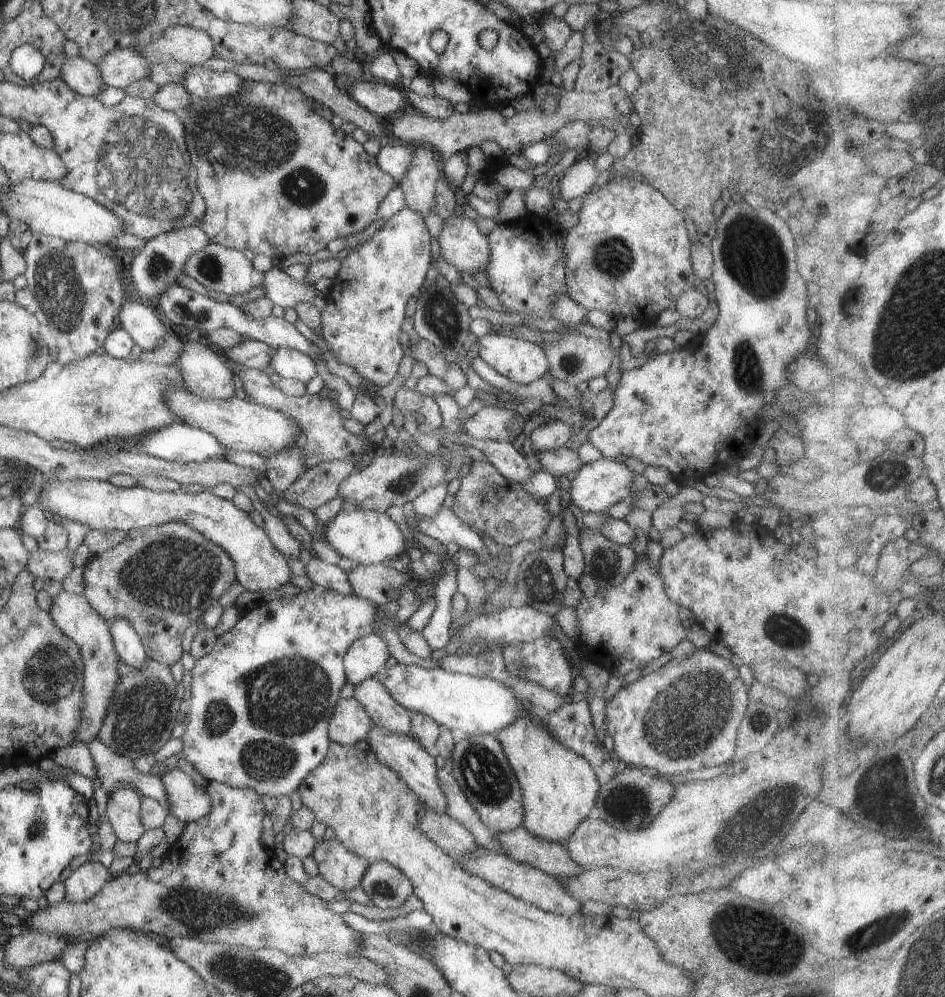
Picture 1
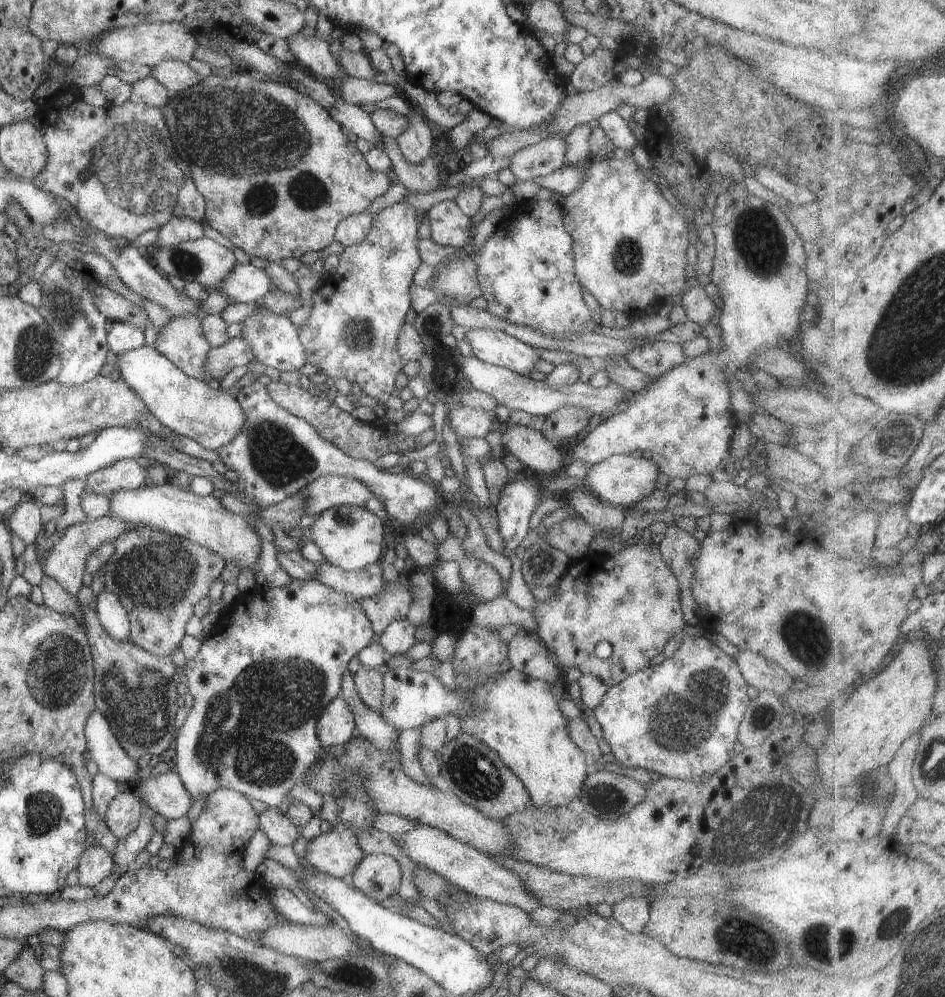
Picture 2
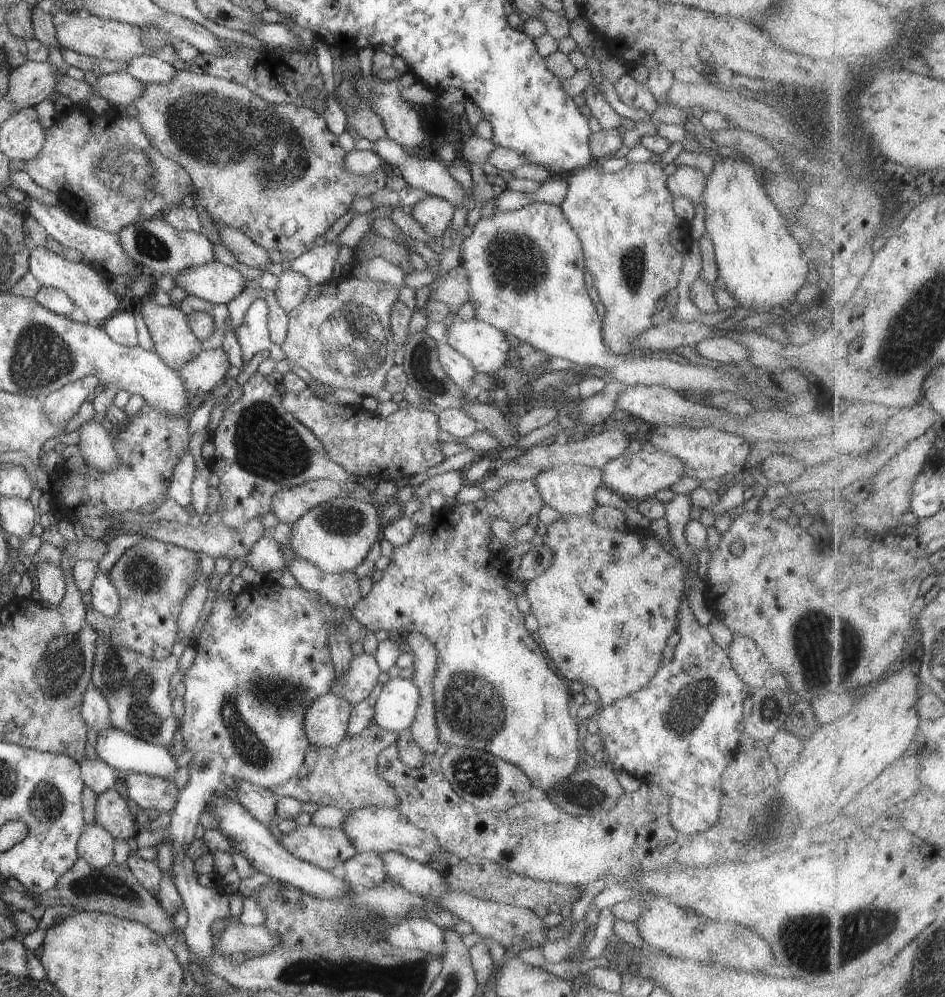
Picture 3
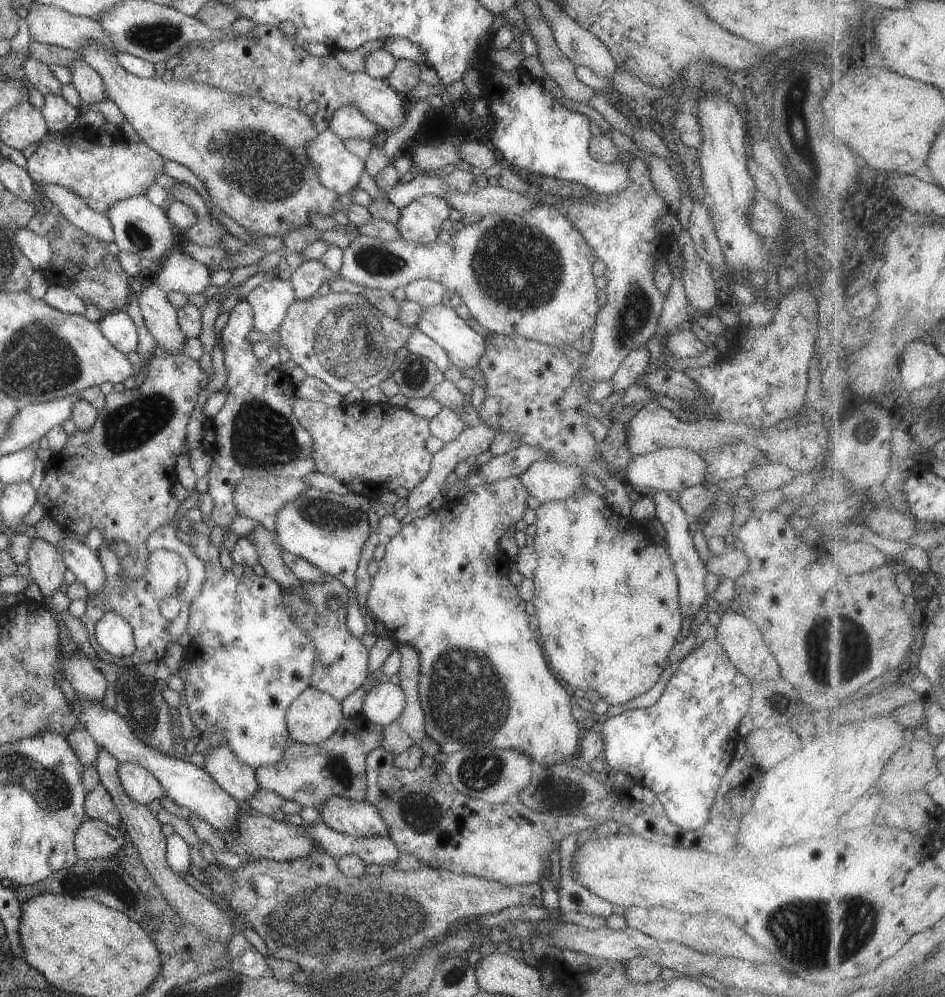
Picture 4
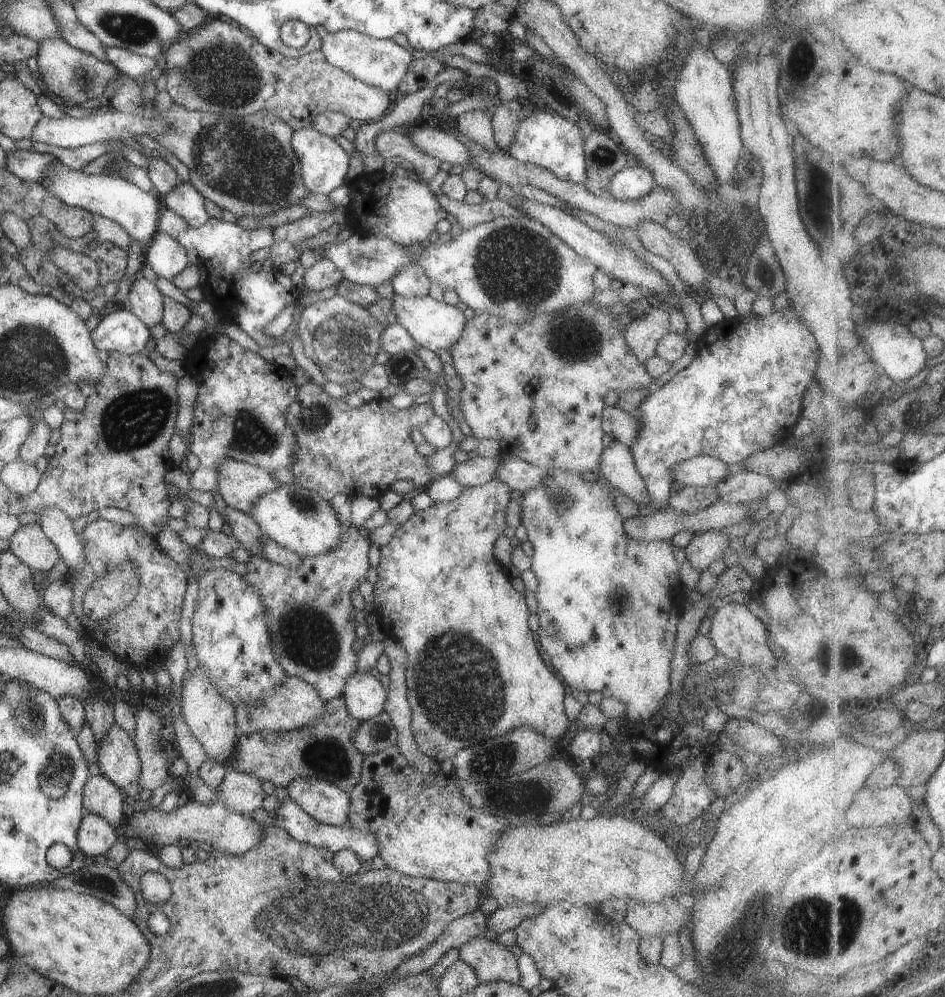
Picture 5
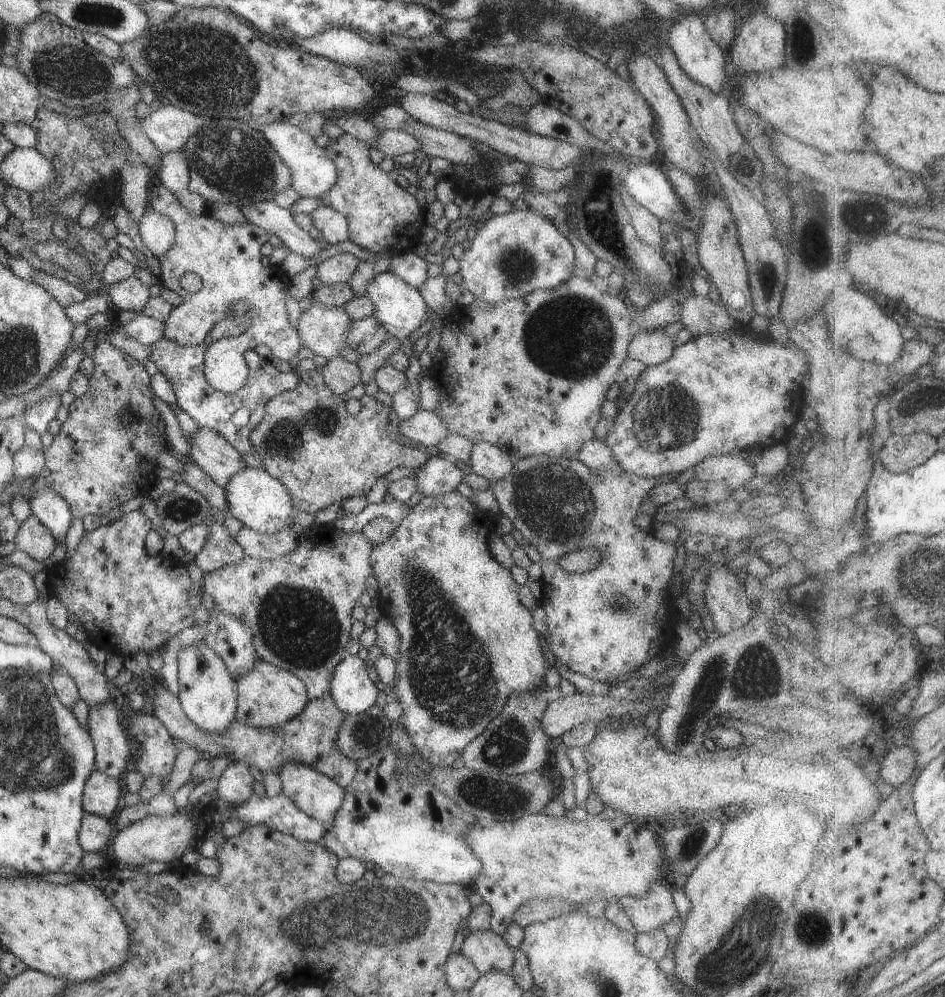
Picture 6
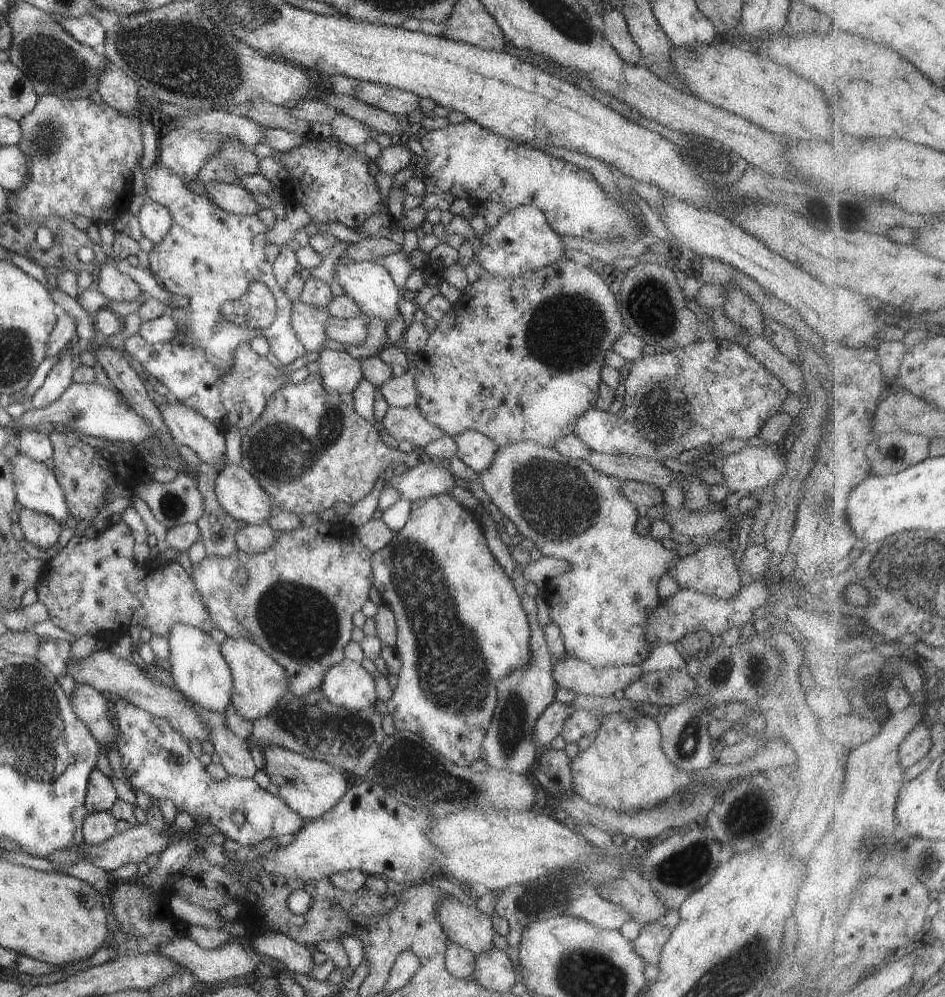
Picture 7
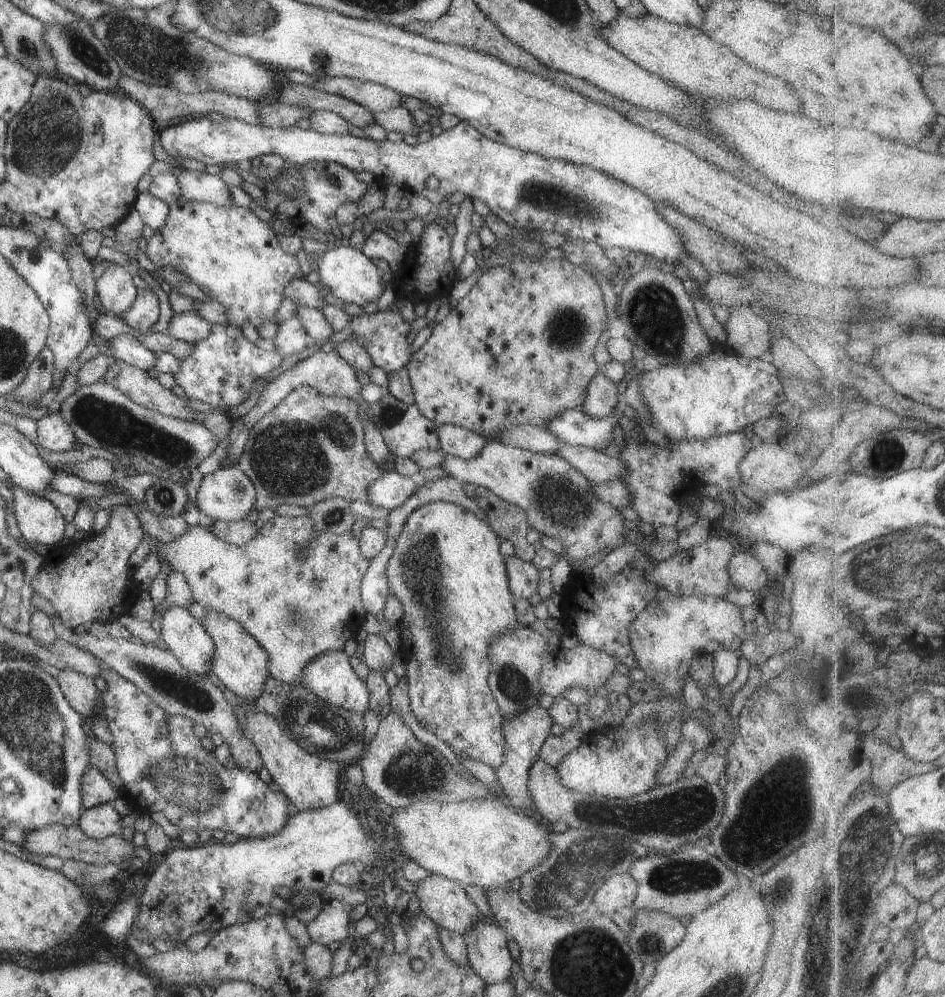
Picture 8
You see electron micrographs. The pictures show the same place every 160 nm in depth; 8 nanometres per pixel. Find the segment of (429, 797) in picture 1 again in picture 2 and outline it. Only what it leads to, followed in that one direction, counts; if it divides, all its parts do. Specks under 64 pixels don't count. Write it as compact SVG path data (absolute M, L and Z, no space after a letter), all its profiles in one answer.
M343 669L340 692L354 718L354 726L361 737L370 742L376 749L397 751L396 740L399 731L387 724L375 710L365 706L358 697L352 674Z

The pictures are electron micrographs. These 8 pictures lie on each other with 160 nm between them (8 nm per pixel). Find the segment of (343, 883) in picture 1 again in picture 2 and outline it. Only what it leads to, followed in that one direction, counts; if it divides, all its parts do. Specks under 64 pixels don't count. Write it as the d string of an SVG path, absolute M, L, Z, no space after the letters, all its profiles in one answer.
M347 826L319 833L305 844L305 862L336 879L351 873L362 856L356 837Z

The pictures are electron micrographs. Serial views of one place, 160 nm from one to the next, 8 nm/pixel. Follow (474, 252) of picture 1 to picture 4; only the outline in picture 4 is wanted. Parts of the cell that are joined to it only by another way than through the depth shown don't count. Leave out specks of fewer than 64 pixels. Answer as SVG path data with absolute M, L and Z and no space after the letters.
M441 195L419 196L399 209L399 218L394 224L397 234L400 239L411 240L419 245L433 242L451 209Z

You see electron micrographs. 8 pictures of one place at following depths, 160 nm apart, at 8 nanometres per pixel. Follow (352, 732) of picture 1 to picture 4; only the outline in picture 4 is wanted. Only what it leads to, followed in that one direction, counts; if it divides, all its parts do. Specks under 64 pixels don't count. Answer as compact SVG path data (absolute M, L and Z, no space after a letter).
M305 688L287 706L285 722L289 738L299 744L319 744L339 728L341 704L329 694Z

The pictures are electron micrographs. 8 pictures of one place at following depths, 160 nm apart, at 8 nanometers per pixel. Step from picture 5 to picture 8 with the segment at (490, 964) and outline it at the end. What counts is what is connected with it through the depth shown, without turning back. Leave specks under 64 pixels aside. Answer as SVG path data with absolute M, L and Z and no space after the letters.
M429 873L414 884L413 894L419 901L420 912L437 927L464 936L464 932L483 917L458 882Z

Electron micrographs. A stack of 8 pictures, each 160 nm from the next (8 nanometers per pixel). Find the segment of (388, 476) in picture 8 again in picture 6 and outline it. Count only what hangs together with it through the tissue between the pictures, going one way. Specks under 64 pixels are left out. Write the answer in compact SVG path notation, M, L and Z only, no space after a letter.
M434 457L417 472L417 492L423 495L441 495L455 491L465 474L463 465L450 458Z

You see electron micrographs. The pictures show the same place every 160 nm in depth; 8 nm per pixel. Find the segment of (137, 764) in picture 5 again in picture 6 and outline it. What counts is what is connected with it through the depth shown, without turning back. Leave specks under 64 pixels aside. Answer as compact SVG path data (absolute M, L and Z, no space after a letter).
M108 699L99 706L89 708L89 728L87 733L93 744L93 766L94 770L117 780L126 773L125 768L129 758L132 758L131 742L126 742L126 729L122 723L121 709L117 706L116 699Z

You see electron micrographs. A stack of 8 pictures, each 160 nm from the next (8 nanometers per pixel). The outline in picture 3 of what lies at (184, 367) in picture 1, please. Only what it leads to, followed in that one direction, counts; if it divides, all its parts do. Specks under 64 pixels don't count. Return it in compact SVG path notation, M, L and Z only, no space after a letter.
M154 300L137 305L155 345L156 356L173 370L200 354L200 343L189 328L187 316L172 305L157 306Z

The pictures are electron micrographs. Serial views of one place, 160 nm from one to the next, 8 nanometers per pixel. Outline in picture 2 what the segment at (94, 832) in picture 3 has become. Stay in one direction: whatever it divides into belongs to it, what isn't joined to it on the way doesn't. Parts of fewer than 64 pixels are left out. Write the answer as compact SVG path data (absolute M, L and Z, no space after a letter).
M99 843L89 845L81 853L78 865L78 884L93 889L107 875L114 864L114 858Z

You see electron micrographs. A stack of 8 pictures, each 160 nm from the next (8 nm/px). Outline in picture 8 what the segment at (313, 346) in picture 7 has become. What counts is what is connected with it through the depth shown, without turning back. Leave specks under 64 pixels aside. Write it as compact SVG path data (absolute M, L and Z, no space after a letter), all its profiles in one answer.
M296 315L277 325L278 329L272 338L272 342L274 350L283 356L299 352L313 342Z

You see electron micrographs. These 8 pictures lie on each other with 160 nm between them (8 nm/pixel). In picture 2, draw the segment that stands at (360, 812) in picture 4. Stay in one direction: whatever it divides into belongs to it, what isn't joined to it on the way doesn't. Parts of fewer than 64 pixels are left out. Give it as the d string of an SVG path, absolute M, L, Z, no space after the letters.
M419 823L407 829L398 838L395 837L393 843L399 845L416 866L439 873L459 890L475 897L518 906L528 914L539 906L538 900L524 889L524 884L517 875L504 867L500 867L493 859L475 850L471 845L463 844L451 838L442 830Z

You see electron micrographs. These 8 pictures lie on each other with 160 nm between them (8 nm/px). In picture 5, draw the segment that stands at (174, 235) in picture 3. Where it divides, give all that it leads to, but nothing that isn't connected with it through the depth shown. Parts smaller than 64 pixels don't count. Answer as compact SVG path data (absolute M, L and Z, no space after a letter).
M55 162L47 172L47 180L43 180L41 185L47 188L49 194L53 194L68 206L78 207L117 222L125 230L125 234L141 248L144 249L153 240L154 234L159 232L157 224L161 212L160 200L135 184L114 175L82 174L81 170L69 170L60 162Z

